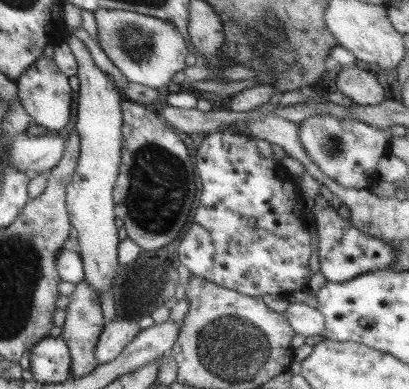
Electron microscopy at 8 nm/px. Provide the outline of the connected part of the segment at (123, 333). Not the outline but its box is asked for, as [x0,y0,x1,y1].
[94,317,140,364]

